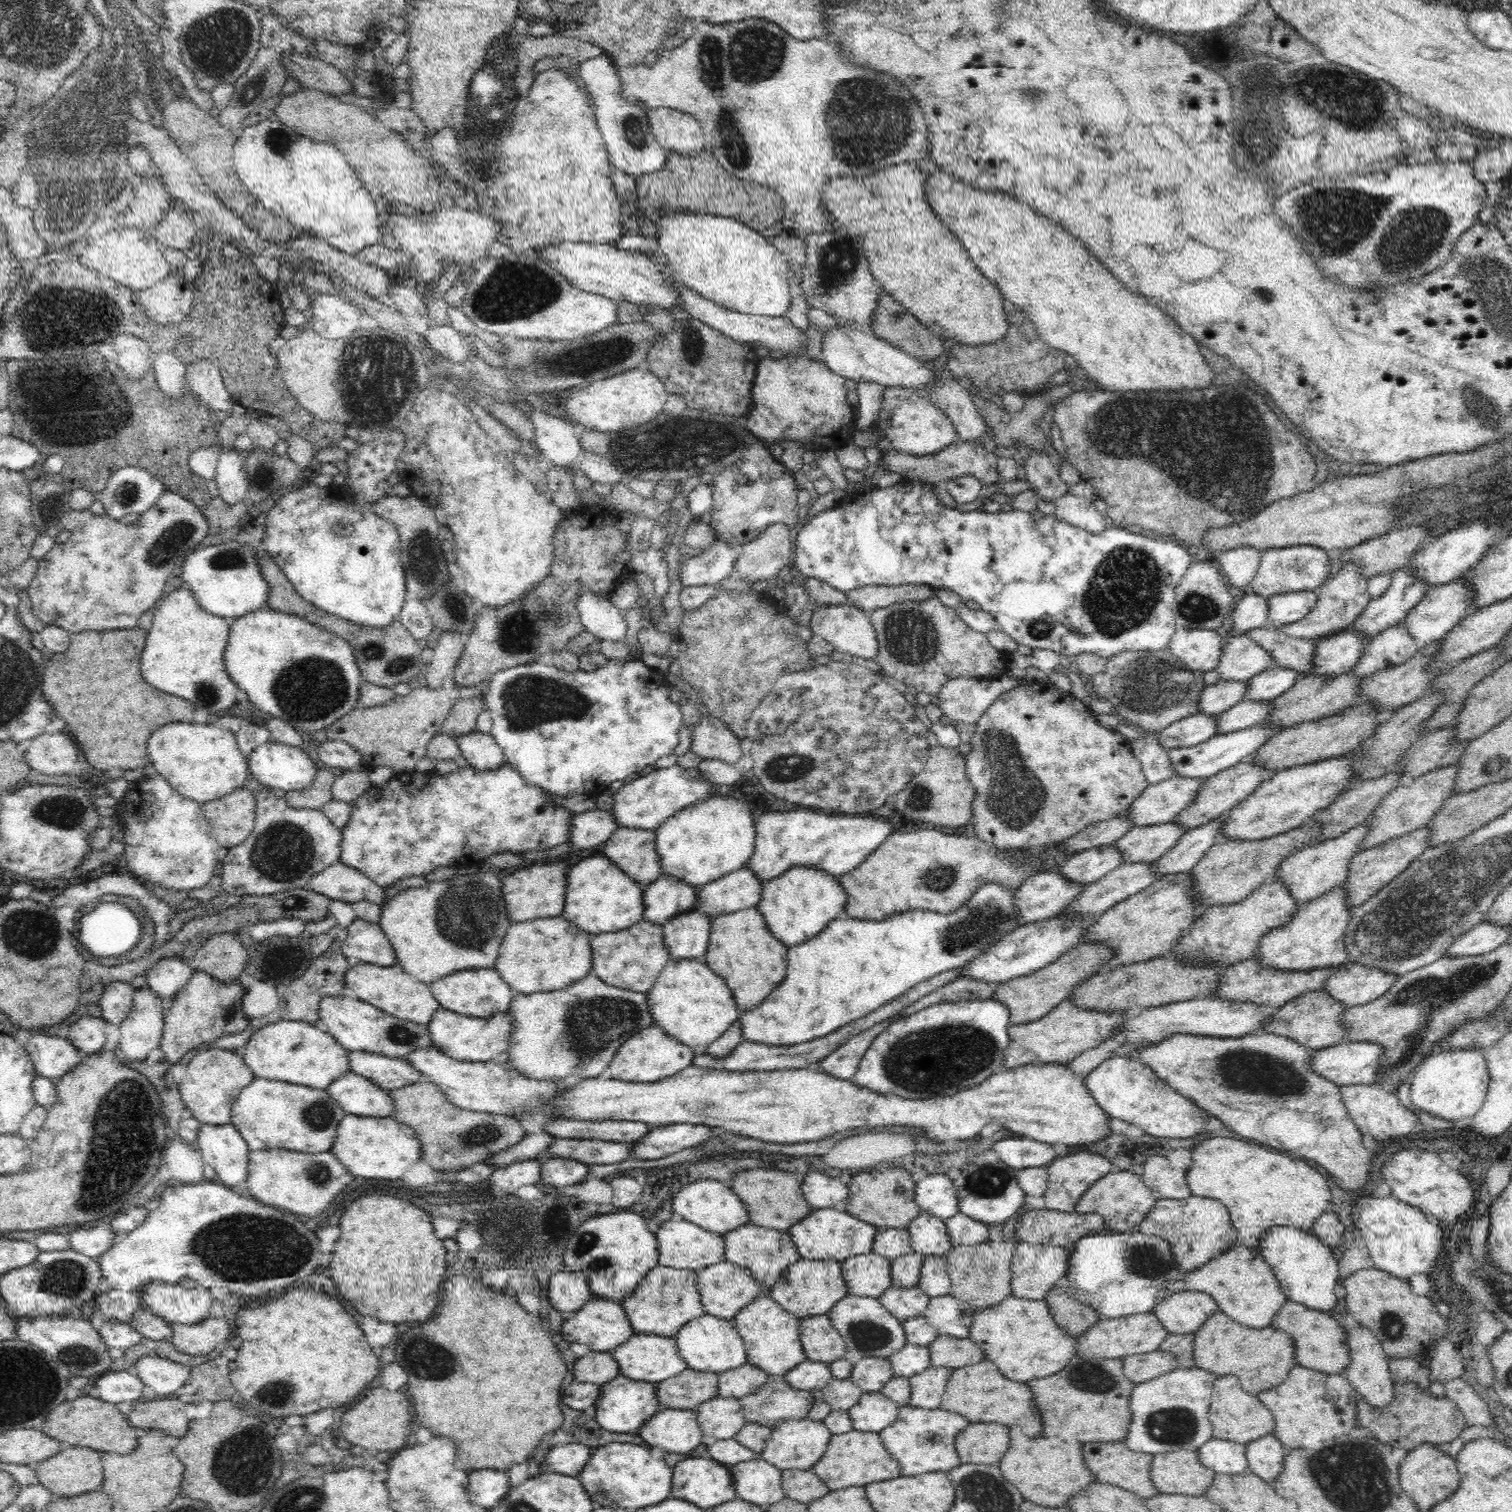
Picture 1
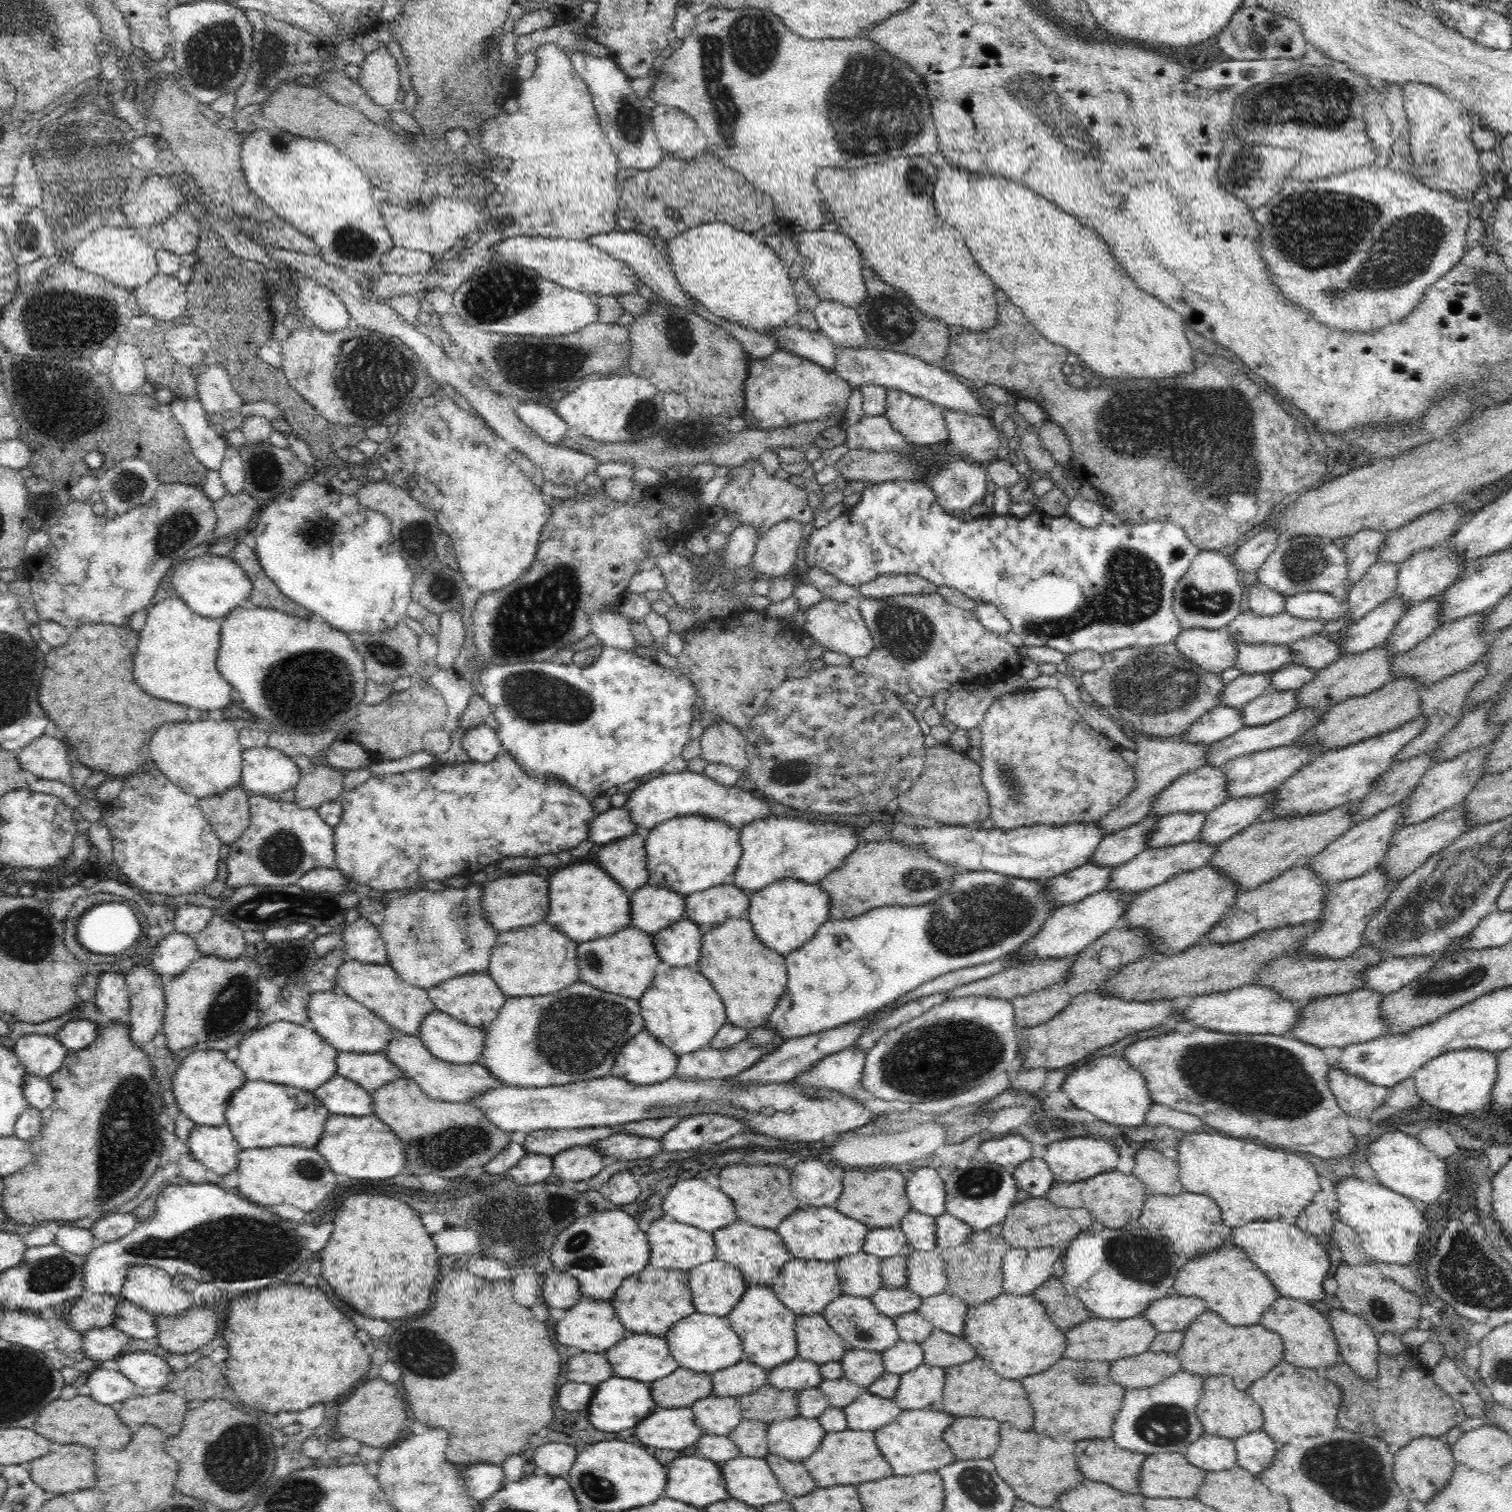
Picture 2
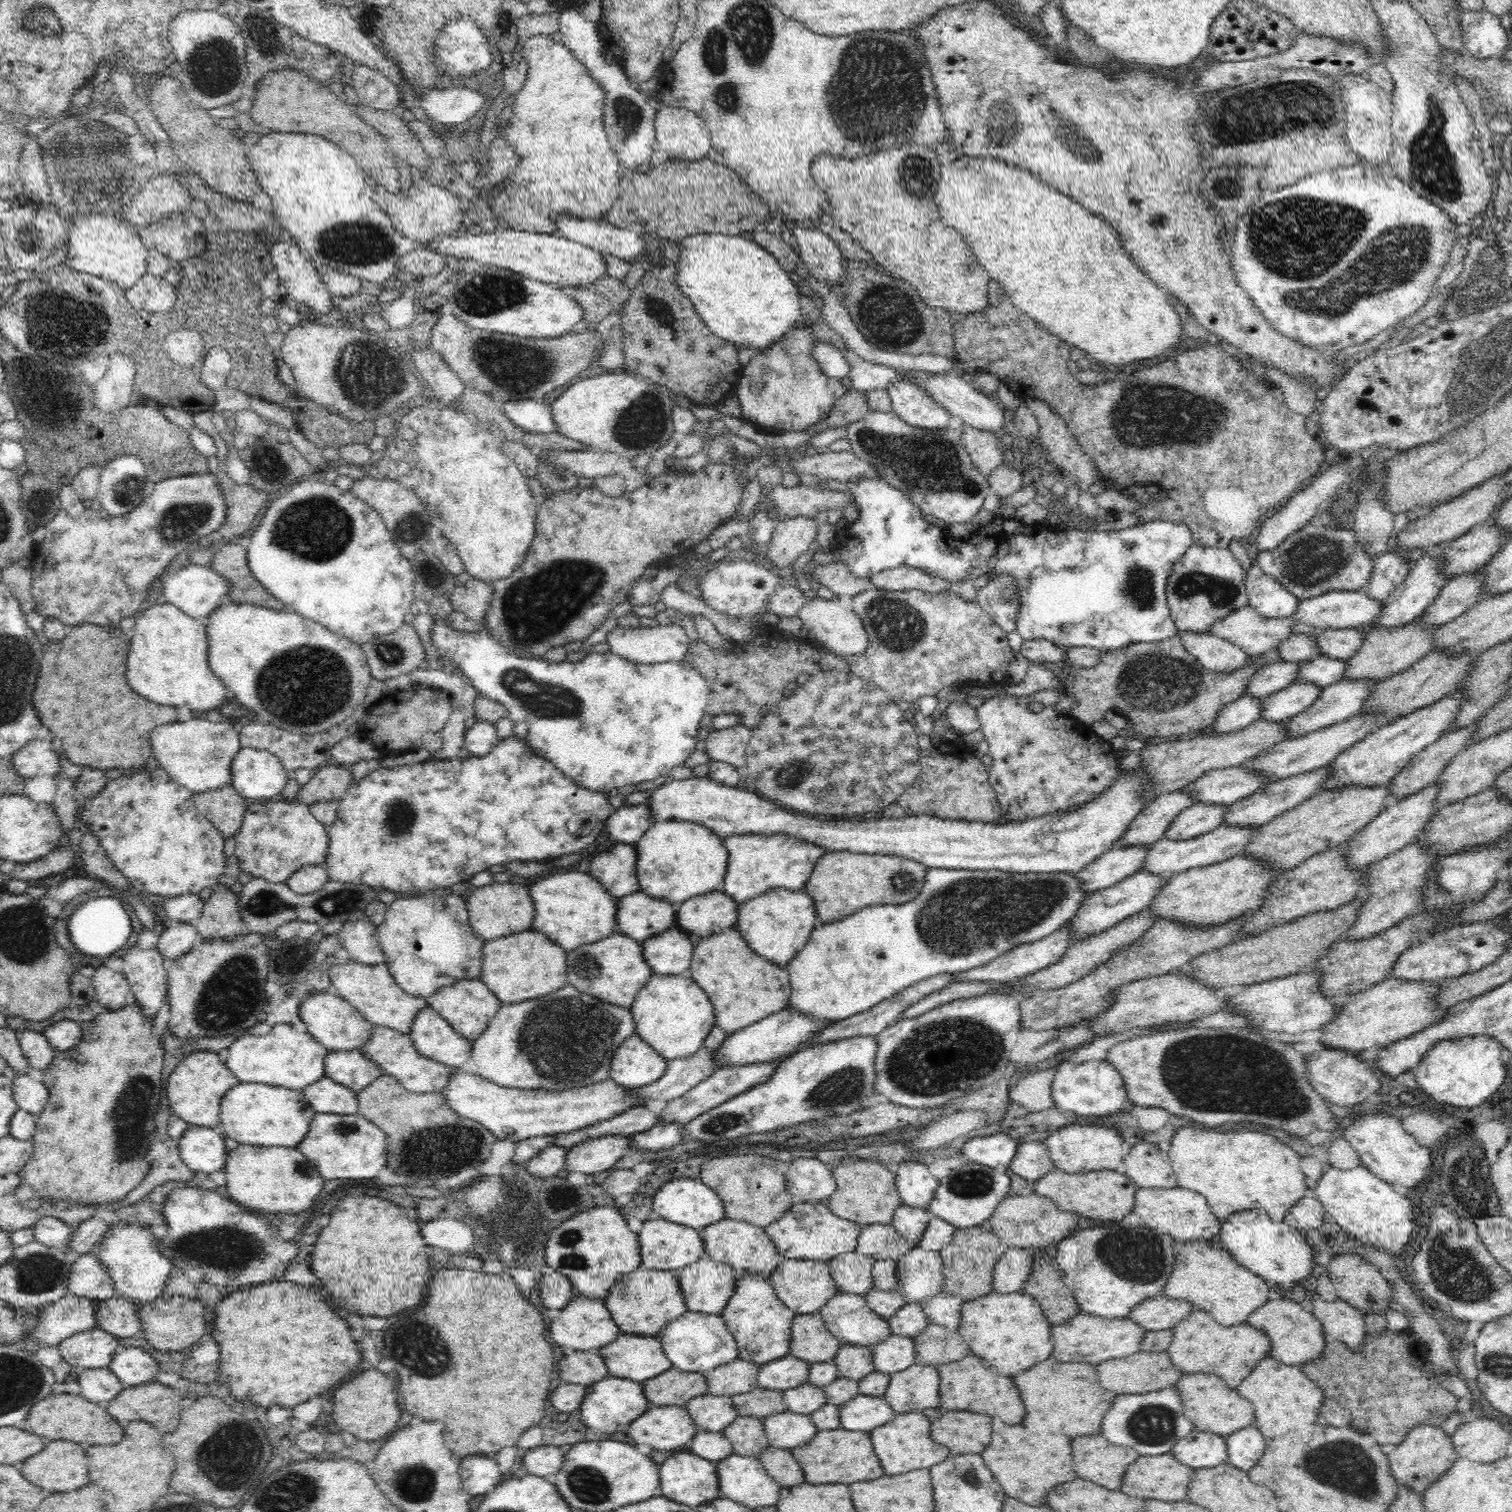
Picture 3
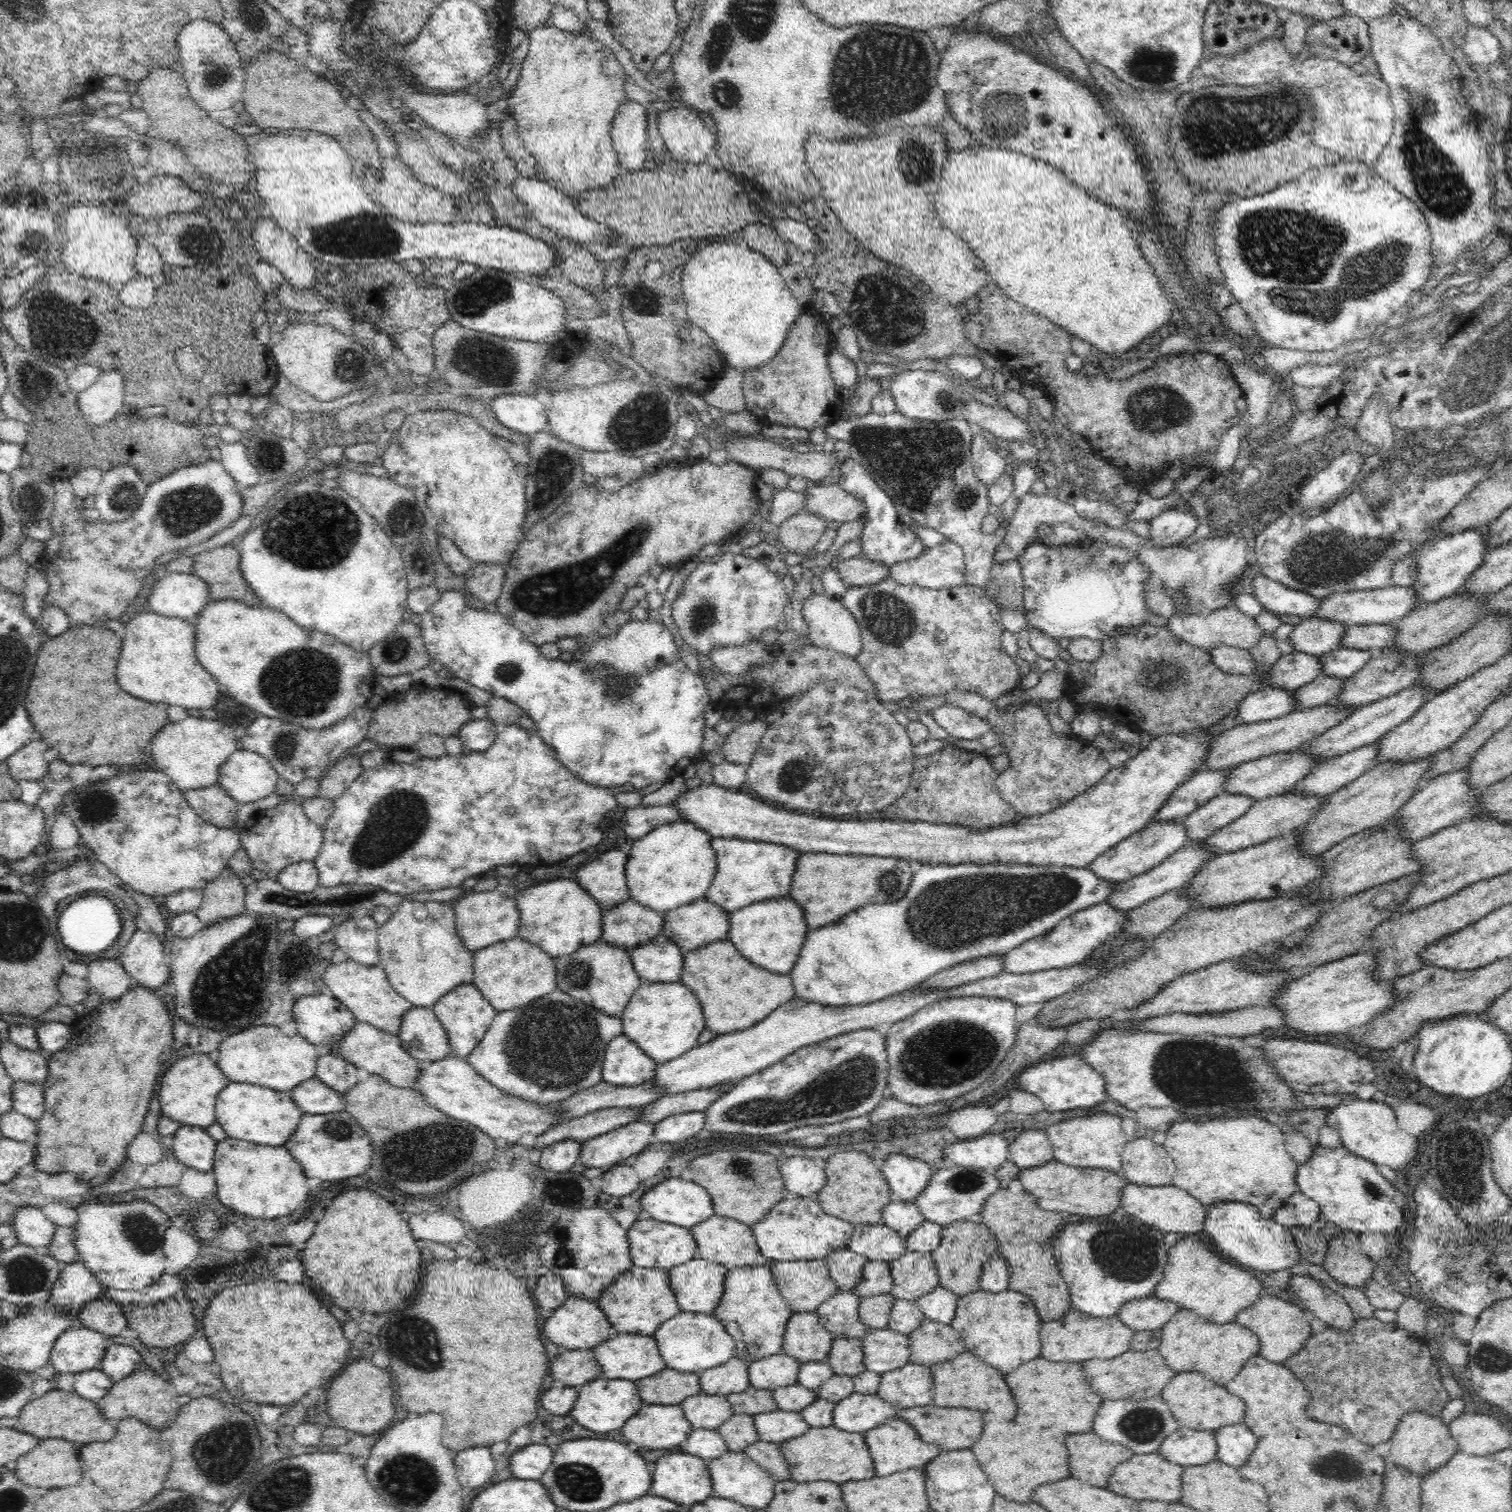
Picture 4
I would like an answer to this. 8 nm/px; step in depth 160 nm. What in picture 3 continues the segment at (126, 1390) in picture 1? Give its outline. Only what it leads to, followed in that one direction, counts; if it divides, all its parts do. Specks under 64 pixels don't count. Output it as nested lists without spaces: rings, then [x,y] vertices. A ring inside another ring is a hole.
[[[108,1367],[86,1369],[77,1378],[77,1383],[84,1399],[103,1405],[116,1399],[123,1389],[120,1379]]]

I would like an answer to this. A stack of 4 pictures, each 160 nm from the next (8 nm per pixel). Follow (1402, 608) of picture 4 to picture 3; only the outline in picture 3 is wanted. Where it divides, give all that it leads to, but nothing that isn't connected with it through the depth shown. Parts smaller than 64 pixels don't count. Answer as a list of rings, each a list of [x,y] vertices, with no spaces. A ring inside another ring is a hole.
[[[1330,591],[1320,596],[1299,599],[1295,617],[1300,622],[1315,627],[1316,630],[1355,627],[1367,629],[1372,627],[1374,620],[1380,618],[1384,610],[1382,604],[1383,601],[1378,601],[1362,591]]]

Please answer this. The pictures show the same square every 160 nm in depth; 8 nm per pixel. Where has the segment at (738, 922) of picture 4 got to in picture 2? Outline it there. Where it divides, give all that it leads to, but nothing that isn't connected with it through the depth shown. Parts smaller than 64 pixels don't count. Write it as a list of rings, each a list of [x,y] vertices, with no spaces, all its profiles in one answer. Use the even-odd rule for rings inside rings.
[[[793,878],[776,880],[770,886],[750,894],[745,916],[752,923],[757,939],[766,948],[786,957],[790,952],[812,940],[820,925],[828,920],[829,896],[819,883],[808,884]]]

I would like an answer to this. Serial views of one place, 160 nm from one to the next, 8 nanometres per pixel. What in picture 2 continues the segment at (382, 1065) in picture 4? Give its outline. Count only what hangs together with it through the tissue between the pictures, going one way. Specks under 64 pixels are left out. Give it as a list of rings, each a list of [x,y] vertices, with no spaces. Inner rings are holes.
[[[398,1031],[390,1037],[386,1048],[382,1052],[400,1070],[404,1076],[415,1080],[416,1084],[434,1100],[446,1102],[469,1102],[481,1092],[496,1087],[501,1087],[504,1082],[498,1080],[485,1066],[479,1062],[470,1064],[454,1064],[436,1058],[425,1047],[417,1034],[404,1034]]]

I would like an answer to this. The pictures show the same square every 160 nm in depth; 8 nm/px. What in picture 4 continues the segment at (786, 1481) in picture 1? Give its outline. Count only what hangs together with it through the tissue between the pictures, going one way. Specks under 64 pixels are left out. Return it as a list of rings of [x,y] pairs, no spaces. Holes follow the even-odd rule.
[[[758,1440],[749,1444],[743,1451],[770,1475],[776,1477],[776,1480],[783,1481],[789,1478],[789,1464],[785,1462],[777,1443]]]

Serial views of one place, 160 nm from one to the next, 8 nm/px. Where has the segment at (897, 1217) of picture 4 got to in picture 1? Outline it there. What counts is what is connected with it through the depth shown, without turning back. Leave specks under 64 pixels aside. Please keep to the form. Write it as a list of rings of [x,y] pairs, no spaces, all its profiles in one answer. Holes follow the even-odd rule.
[[[920,1213],[907,1224],[912,1252],[922,1256],[945,1256],[952,1246],[947,1226],[941,1218]]]

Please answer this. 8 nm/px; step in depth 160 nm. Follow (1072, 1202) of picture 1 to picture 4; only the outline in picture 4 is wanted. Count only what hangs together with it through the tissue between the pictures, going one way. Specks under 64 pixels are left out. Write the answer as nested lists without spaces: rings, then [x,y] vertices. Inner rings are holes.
[[[1094,1114],[1094,1116],[1078,1116],[1068,1118],[1060,1124],[1054,1124],[1046,1130],[1053,1147],[1053,1158],[1072,1167],[1103,1168],[1121,1174],[1123,1151],[1131,1140],[1122,1131],[1122,1114]]]

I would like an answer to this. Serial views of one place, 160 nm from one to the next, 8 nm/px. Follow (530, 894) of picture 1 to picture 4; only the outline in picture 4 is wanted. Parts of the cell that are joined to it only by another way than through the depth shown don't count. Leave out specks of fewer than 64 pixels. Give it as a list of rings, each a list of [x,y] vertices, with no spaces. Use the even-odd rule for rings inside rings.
[[[504,888],[493,891],[474,892],[465,898],[455,900],[455,925],[461,943],[470,951],[476,952],[504,940],[517,936],[521,922],[520,911],[513,896],[508,897]]]

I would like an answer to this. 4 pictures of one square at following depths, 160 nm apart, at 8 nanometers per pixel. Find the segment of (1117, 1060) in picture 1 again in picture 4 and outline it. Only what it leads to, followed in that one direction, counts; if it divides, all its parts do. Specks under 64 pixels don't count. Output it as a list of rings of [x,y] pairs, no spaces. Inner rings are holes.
[[[1079,1055],[1027,1066],[1017,1075],[1015,1084],[1018,1085],[1018,1090],[1031,1092],[1034,1096],[1041,1098],[1044,1111],[1048,1112],[1056,1112],[1056,1110],[1064,1112],[1072,1108],[1090,1108],[1094,1104],[1110,1104],[1105,1091],[1104,1077],[1084,1062]]]

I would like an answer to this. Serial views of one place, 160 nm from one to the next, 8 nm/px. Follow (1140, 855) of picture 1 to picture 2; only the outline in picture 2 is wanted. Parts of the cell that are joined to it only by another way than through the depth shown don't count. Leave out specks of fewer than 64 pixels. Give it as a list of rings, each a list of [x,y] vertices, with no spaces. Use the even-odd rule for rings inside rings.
[[[1175,812],[1158,820],[1146,847],[1162,848],[1198,839],[1206,820],[1205,812]]]

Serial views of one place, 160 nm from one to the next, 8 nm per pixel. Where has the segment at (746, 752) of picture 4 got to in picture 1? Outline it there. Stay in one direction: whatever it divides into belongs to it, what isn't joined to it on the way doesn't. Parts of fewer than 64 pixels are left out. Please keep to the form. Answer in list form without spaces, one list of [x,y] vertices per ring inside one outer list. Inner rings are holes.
[[[703,715],[691,730],[690,750],[703,759],[718,759],[734,765],[744,756],[740,738],[723,720],[715,716]]]

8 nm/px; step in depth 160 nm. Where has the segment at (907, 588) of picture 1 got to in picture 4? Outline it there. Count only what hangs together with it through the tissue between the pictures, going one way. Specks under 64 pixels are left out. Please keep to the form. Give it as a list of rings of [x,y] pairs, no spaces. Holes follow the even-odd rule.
[[[944,540],[916,558],[892,565],[888,577],[902,585],[941,589],[966,583],[967,571],[963,548],[958,543]]]

